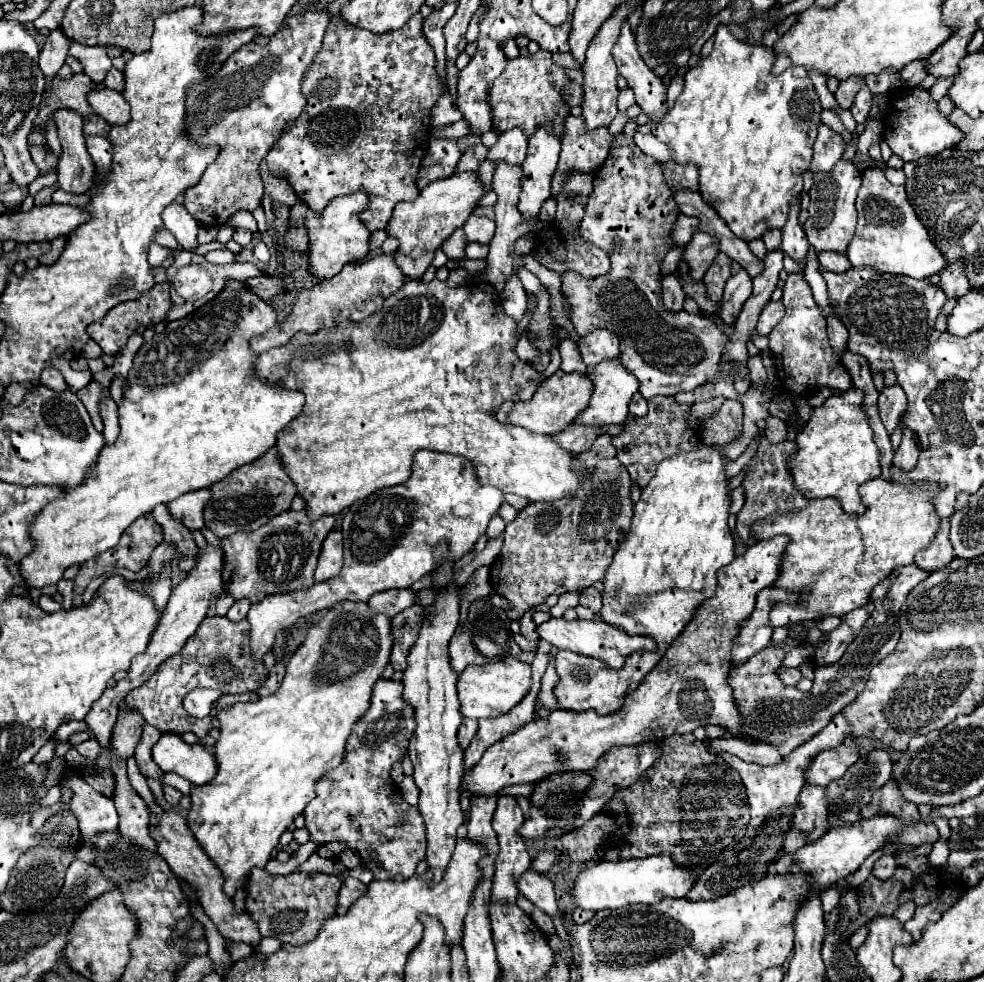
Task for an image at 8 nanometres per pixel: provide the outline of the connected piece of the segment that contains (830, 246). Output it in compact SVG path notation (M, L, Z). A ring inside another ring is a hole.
M848 160L836 162L836 166L828 172L816 172L814 184L808 192L810 206L808 206L808 220L804 224L808 242L820 252L820 250L834 250L838 254L844 254L856 228L856 208L854 200L860 190L860 172L856 166Z

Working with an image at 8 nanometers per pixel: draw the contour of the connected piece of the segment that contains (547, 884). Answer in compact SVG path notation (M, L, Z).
M526 870L518 880L518 890L540 910L544 910L552 920L558 916L558 902L554 896L554 886L548 876Z

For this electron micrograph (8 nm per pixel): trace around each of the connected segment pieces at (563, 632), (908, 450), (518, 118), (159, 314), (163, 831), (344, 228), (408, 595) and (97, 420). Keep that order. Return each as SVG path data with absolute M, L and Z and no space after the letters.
M550 618L548 622L540 624L536 630L538 630L540 638L548 640L552 646L556 646L560 650L570 650L570 652L576 652L576 654L582 654L582 656L590 656L590 658L602 660L610 668L622 668L626 658L630 654L638 652L638 650L650 650L650 652L656 650L656 642L652 638L626 634L624 630L620 630L620 628L612 626L612 624L606 624L602 620L574 620L574 622L566 622L564 618Z
M906 430L904 436L902 436L902 444L896 450L892 462L896 466L904 468L904 470L910 470L910 468L914 468L916 460L918 460L918 442L916 442L916 436L912 434L912 430Z
M538 50L530 56L520 56L516 60L508 60L506 70L496 82L492 84L492 106L494 106L494 128L496 130L510 130L520 126L528 136L536 132L536 128L544 122L552 122L556 134L562 138L564 132L564 116L570 112L560 98L562 90L570 82L570 76L564 68L552 62L552 54L548 50Z
M168 282L155 284L152 290L144 292L138 300L120 303L118 306L114 306L112 310L108 310L108 314L100 322L94 322L94 324L88 326L88 334L90 334L92 340L96 340L100 344L104 354L116 356L126 346L126 342L128 342L130 334L134 332L134 328L138 328L138 326L150 328L150 326L154 326L158 322L166 322L166 314L168 314L170 308L172 308L170 284Z
M168 810L162 816L154 816L150 824L152 824L152 828L150 828L152 838L158 844L158 854L168 862L168 866L172 868L174 874L178 874L180 878L184 878L192 888L196 888L198 900L200 900L204 912L212 918L212 922L216 924L216 928L220 930L220 934L226 940L246 942L246 944L250 944L250 946L256 948L260 944L260 940L262 940L262 934L260 934L260 930L256 926L256 920L250 918L248 910L236 912L234 900L228 898L224 894L224 890L222 890L224 876L220 874L218 866L204 854L202 846L198 846L192 830L188 830L186 818L182 818L182 814L178 814L176 810Z
M354 192L348 196L334 198L324 212L306 214L306 228L310 236L310 268L318 278L336 276L344 264L364 260L370 250L370 230L360 222L360 212L368 206L366 192Z
M404 588L404 590L386 590L386 592L380 592L380 594L374 594L368 600L368 604L372 606L372 610L388 614L392 618L398 612L402 612L404 608L416 604L416 600L418 600L418 592Z
M92 380L86 388L82 388L82 390L78 390L78 392L76 392L76 394L78 394L78 398L82 400L82 404L86 406L88 414L90 414L90 418L92 418L92 424L94 424L94 428L96 428L98 432L102 432L100 402L102 402L104 392L108 392L108 390L110 390L110 386L102 386L100 382Z

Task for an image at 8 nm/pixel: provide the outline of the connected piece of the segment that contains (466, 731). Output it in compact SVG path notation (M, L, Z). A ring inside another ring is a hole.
M468 718L462 720L462 724L460 724L460 728L458 728L458 744L460 744L462 750L468 748L468 744L470 744L470 740L474 738L476 730L478 730L478 722L472 722L472 720L468 720Z

